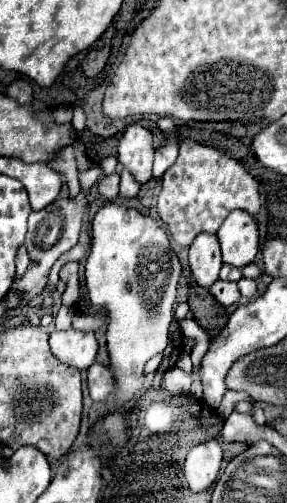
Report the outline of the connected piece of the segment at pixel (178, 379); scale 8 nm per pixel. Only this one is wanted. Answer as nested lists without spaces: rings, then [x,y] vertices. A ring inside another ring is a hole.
[[[172,366],[172,368],[164,374],[160,388],[162,388],[168,396],[180,396],[180,394],[188,394],[192,380],[194,380],[194,372],[184,372],[182,368]]]

